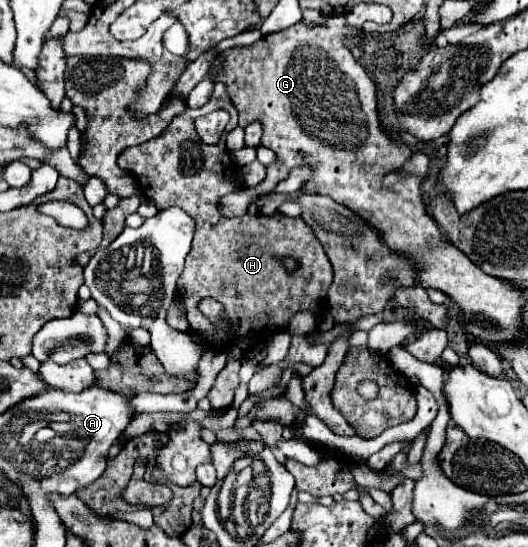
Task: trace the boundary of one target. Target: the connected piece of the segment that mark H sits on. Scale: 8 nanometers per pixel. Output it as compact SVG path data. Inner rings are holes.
M220 83L214 85L210 103L176 115L162 135L120 153L118 165L136 175L142 193L152 199L158 209L176 205L196 221L196 234L186 257L186 267L178 279L178 297L184 301L188 323L206 333L214 325L210 325L210 321L198 311L198 301L204 297L220 301L226 309L226 319L232 331L218 341L218 347L238 345L244 349L248 341L258 345L258 341L264 341L268 331L276 333L288 327L288 321L296 311L310 309L316 315L322 315L322 311L326 311L326 291L332 281L332 265L322 243L300 217L284 219L276 213L270 217L244 215L224 219L220 215L218 199L236 191L230 181L234 161L224 145L224 135L216 145L206 145L194 129L196 117L216 109L226 109L228 113L234 113L234 119L238 119L238 111L228 101L226 87ZM278 255L294 255L298 269L288 273L282 263L276 261Z

